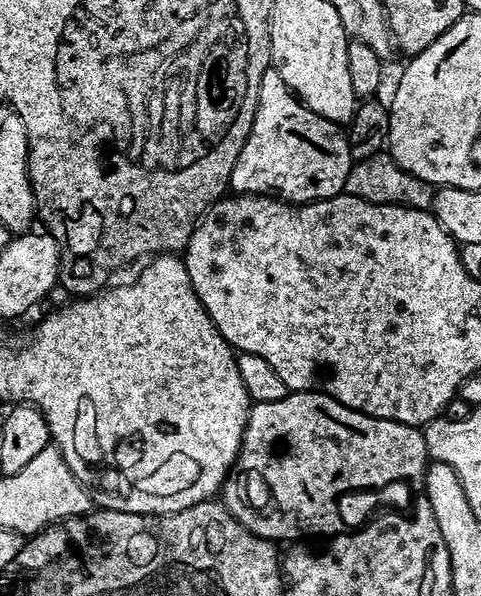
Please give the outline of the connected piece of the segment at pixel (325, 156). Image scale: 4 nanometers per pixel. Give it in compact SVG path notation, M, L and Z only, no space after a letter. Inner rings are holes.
M270 68L263 72L263 80L257 93L257 111L253 117L253 127L239 152L239 160L235 160L229 190L234 195L264 194L294 204L318 202L324 198L334 198L336 194L344 191L347 172L354 161L349 151L346 131L338 123L329 122L323 116L308 110L289 86L283 84L283 76L279 76L277 70Z

